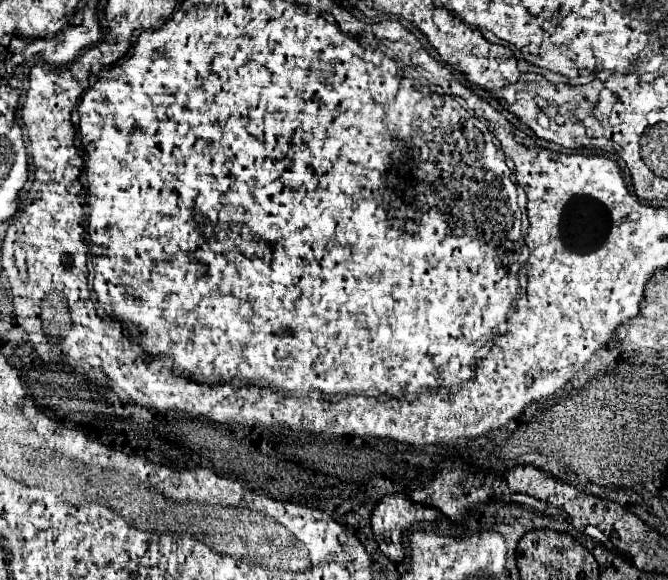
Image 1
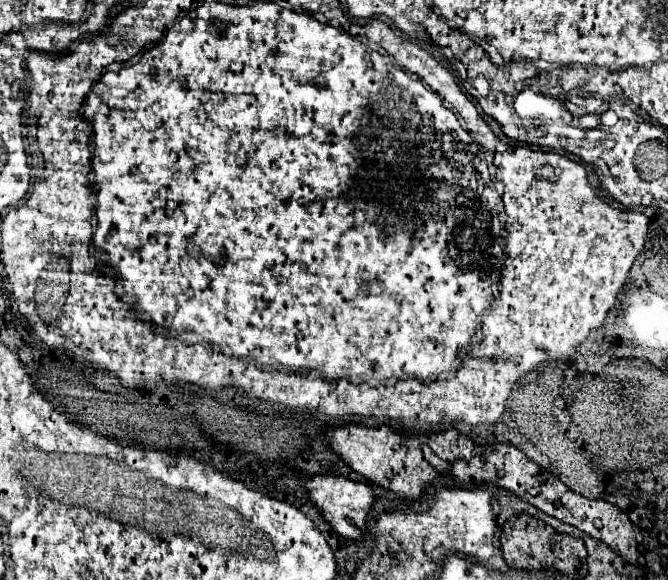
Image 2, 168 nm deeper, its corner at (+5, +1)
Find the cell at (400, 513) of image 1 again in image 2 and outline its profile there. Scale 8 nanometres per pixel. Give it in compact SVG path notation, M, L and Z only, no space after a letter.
M316 475L310 481L304 481L304 487L310 491L312 501L318 505L318 509L324 513L326 521L332 525L332 529L344 537L350 539L364 539L366 537L366 521L368 511L376 503L376 493L366 483L356 483L340 475Z

